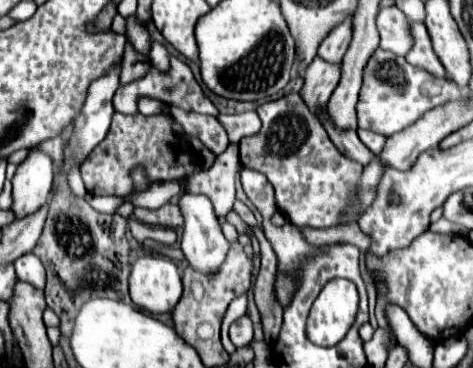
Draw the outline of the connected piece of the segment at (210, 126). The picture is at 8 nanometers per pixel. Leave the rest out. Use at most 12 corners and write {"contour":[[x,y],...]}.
{"contour":[[170,110],[184,134],[200,138],[214,154],[228,148],[228,134],[214,116]]}

